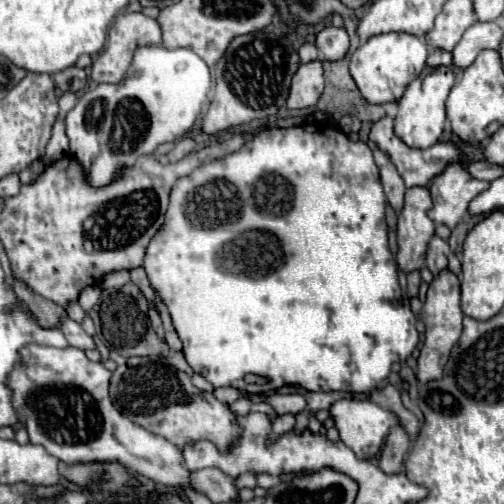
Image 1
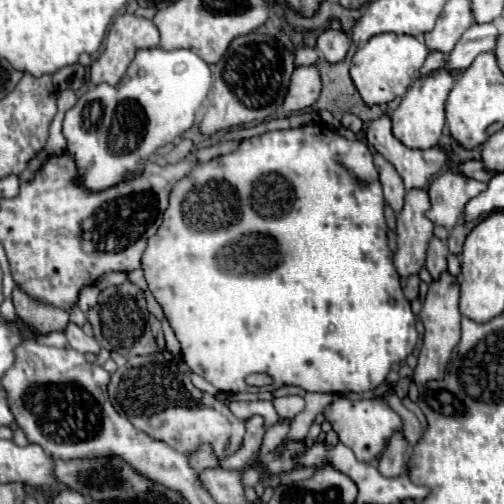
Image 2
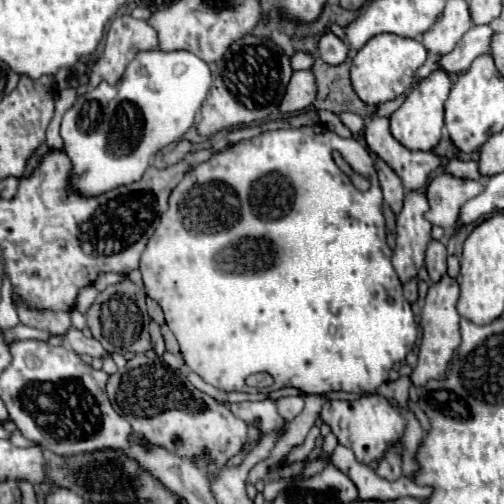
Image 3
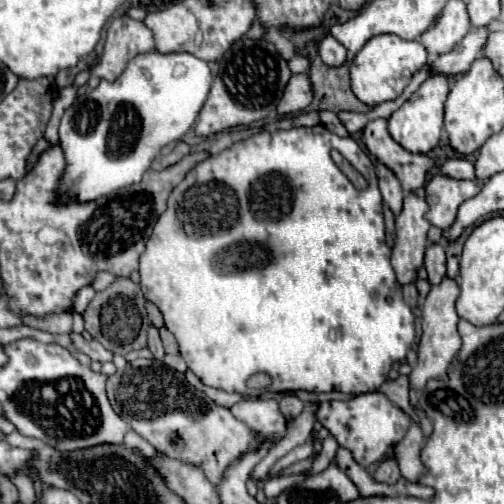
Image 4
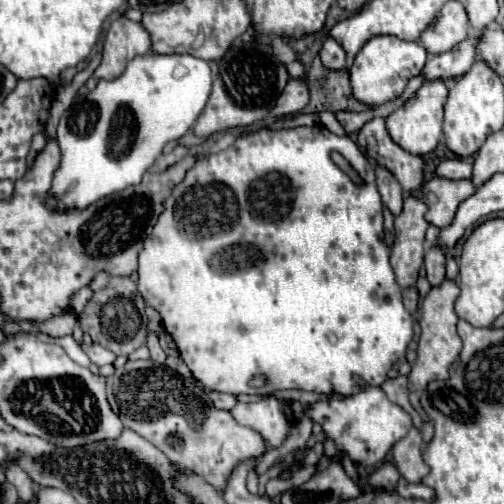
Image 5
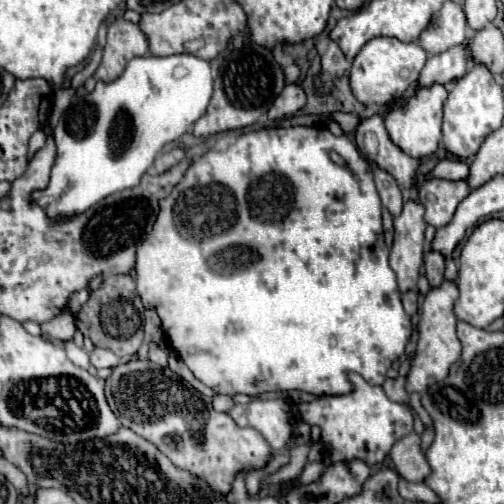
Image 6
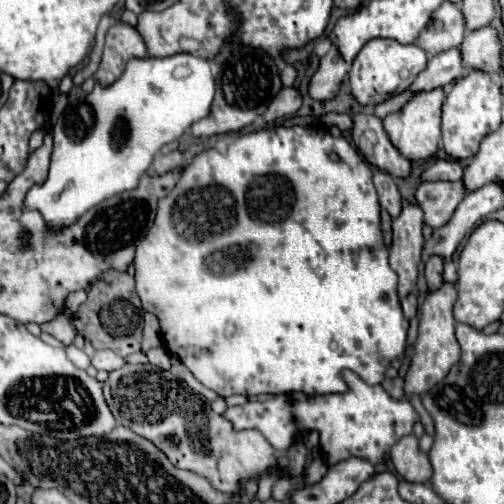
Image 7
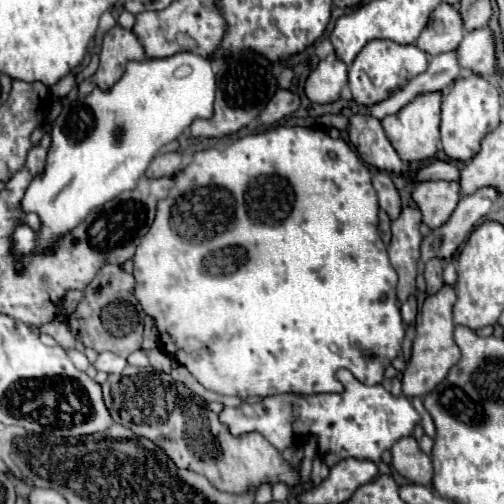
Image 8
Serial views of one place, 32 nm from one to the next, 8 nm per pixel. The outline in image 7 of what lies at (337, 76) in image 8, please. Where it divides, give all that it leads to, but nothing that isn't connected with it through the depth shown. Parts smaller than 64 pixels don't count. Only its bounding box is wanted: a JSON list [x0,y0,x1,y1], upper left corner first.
[308,50,350,100]

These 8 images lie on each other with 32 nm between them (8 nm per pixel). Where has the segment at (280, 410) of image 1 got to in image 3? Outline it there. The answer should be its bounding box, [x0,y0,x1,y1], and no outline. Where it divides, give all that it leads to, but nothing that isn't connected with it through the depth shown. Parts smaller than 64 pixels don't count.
[276,396,304,422]

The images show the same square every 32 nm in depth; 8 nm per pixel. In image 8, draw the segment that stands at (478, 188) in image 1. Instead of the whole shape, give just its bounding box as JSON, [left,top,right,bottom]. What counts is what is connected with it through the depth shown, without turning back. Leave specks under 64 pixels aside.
[412,182,460,228]

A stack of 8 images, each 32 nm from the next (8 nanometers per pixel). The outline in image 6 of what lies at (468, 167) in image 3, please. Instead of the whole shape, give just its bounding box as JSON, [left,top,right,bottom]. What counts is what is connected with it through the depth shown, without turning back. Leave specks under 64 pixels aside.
[428,160,468,180]

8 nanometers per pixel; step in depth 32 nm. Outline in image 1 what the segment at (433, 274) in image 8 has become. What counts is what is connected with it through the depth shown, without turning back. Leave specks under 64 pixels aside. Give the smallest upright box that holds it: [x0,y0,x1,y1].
[426,236,450,276]

